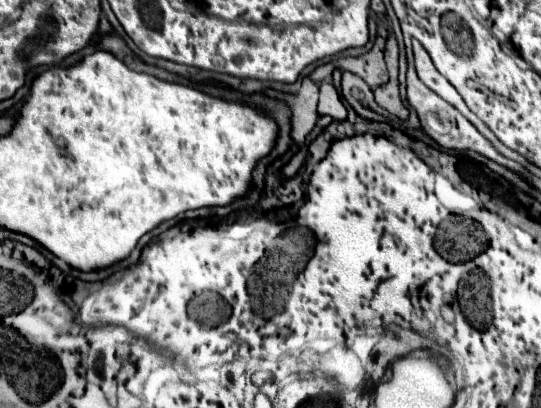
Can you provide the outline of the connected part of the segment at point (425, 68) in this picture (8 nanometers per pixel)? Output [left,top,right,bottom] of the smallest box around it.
[412,40,520,160]

